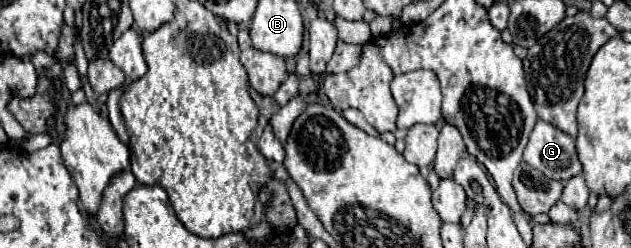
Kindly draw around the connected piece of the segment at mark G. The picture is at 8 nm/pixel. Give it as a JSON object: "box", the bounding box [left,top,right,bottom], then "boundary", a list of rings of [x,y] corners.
{"box":[523,119,583,181],"boundary":[[[541,119],[531,131],[523,159],[549,179],[557,181],[567,181],[583,171],[575,151],[575,139]]]}

